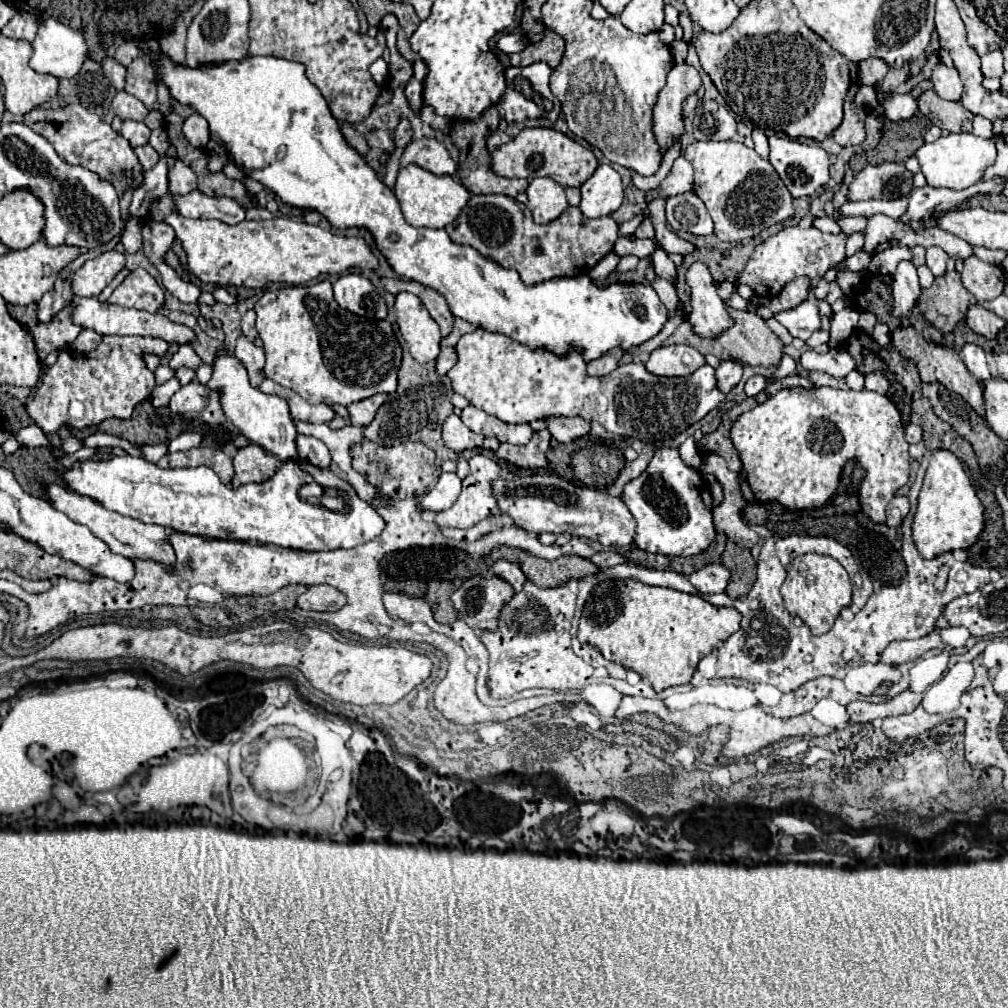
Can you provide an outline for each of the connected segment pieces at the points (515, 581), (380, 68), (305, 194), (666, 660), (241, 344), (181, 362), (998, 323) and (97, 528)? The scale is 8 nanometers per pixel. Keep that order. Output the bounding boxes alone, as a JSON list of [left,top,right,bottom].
[[491,559,527,591],[369,57,387,85],[157,55,667,361],[577,579,739,691],[235,335,265,387],[169,345,201,369],[965,305,1005,339],[45,483,175,565]]

